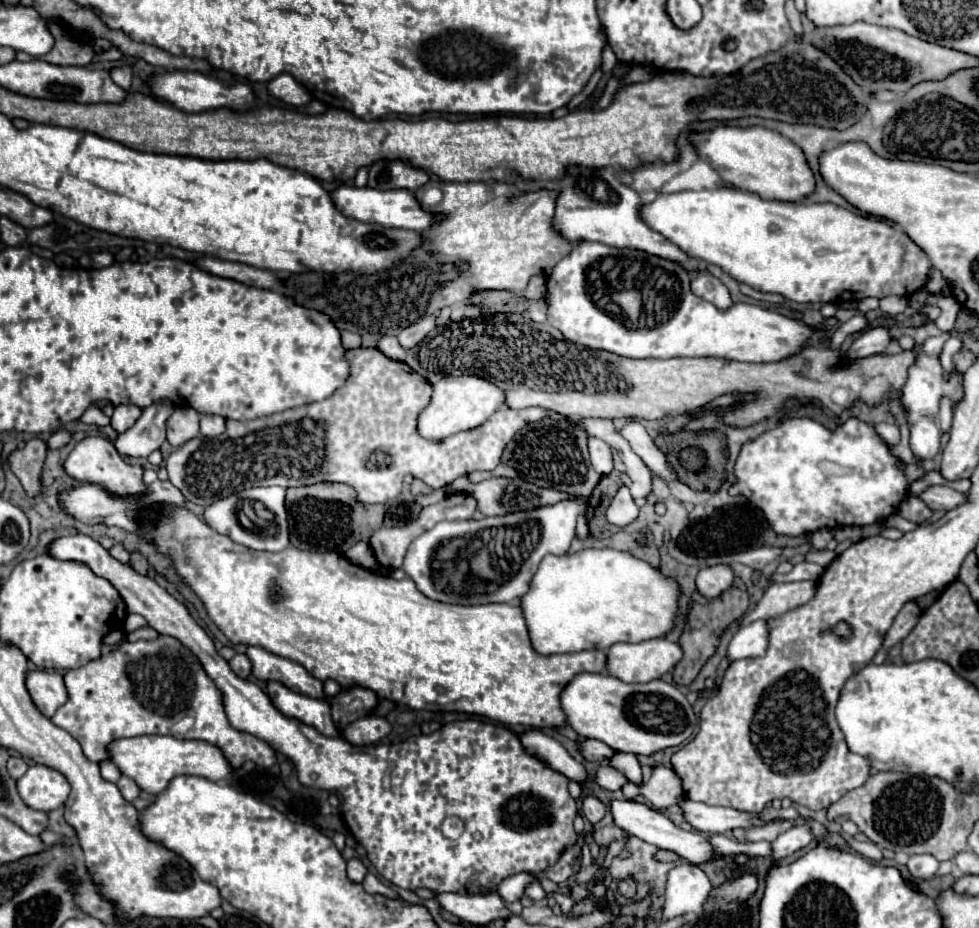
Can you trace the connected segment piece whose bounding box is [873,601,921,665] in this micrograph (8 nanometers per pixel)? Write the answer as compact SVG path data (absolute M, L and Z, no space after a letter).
M915 601L905 603L905 605L903 605L903 609L901 609L901 611L899 611L899 615L897 615L897 619L895 619L893 627L889 629L889 633L887 633L887 637L885 637L885 643L883 643L881 651L875 655L873 663L877 665L882 664L883 661L887 659L887 649L889 649L891 645L895 645L895 643L903 641L903 639L911 633L911 629L917 625L919 617L921 617L921 609L917 607L917 603L915 603Z

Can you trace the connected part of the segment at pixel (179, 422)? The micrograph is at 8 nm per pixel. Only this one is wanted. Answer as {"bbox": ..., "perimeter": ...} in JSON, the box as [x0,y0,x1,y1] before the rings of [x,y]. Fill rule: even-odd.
{"bbox":[167,405,199,447],"perimeter":[[[189,405],[175,407],[167,421],[167,441],[173,447],[181,447],[189,439],[199,435],[199,413]]]}

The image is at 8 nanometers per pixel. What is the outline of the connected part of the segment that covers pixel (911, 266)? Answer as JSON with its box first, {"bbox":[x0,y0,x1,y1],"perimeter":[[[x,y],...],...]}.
{"bbox":[643,187,931,303],"perimeter":[[[725,187],[713,191],[659,193],[653,203],[643,207],[643,219],[649,227],[679,245],[687,255],[719,265],[733,279],[747,283],[757,291],[779,293],[797,303],[841,303],[861,301],[865,297],[883,299],[889,295],[909,297],[927,285],[931,273],[929,257],[899,225],[885,219],[855,215],[853,211],[835,207],[833,203],[763,201],[755,193]]]}

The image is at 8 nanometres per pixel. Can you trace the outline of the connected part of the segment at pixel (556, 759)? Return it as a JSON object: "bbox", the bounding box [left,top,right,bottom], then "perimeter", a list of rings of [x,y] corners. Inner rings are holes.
{"bbox":[519,729,589,787],"perimeter":[[[529,729],[519,735],[519,741],[523,743],[523,747],[527,747],[527,751],[531,751],[531,755],[535,755],[535,759],[543,759],[547,767],[559,771],[569,781],[575,781],[581,787],[589,781],[589,773],[585,771],[585,767],[579,761],[575,761],[567,753],[567,749],[553,737],[537,729]]]}

